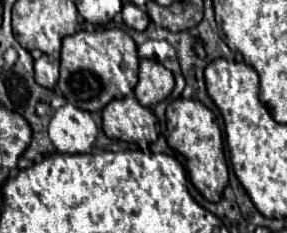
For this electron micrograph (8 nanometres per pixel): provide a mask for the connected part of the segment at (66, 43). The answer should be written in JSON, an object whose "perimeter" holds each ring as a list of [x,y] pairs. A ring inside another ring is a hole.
{"perimeter":[[[123,29],[77,31],[75,35],[63,39],[61,77],[57,81],[57,87],[67,103],[93,113],[101,111],[109,101],[129,95],[137,85],[137,71],[137,47]]]}

